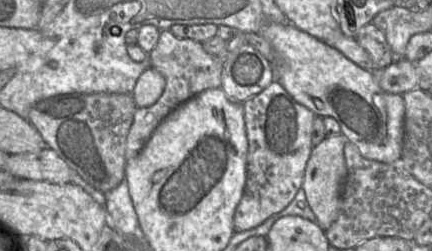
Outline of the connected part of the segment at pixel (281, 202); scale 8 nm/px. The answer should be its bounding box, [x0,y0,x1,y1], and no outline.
[234,80,316,232]

